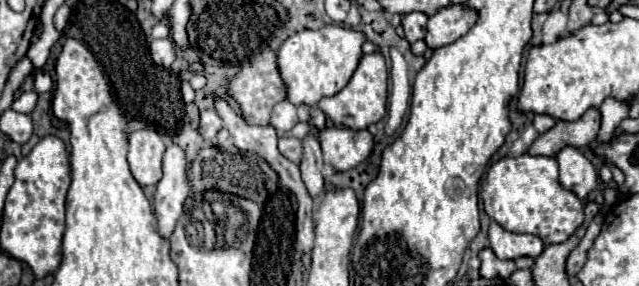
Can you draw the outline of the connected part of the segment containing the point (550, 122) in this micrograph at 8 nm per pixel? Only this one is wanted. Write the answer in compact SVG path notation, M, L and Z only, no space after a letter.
M536 114L534 120L532 120L532 124L534 124L534 128L538 132L546 132L546 130L550 130L556 124L556 120L552 116L546 116L546 114Z

